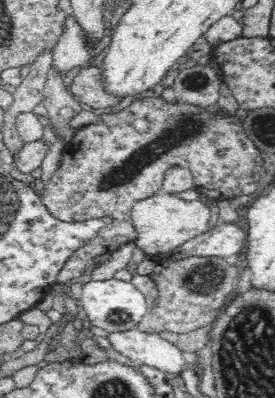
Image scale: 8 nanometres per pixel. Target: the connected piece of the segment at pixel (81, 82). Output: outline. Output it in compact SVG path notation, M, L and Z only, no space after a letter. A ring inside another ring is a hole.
M94 66L84 67L72 79L72 83L70 83L69 90L72 92L72 95L80 99L80 102L87 109L102 109L116 104L101 89L99 83L97 83L97 76L98 68Z

